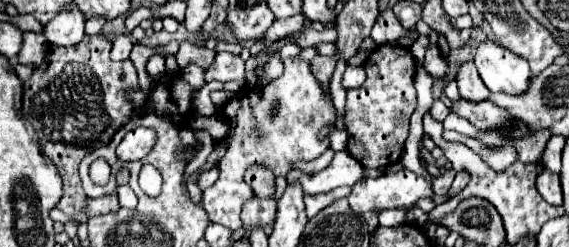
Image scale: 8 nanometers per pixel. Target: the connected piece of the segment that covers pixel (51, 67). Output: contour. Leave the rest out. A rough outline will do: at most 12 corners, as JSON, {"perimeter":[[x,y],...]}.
{"perimeter":[[104,33],[50,45],[22,113],[64,181],[90,207],[78,165],[134,113],[130,59]]}

